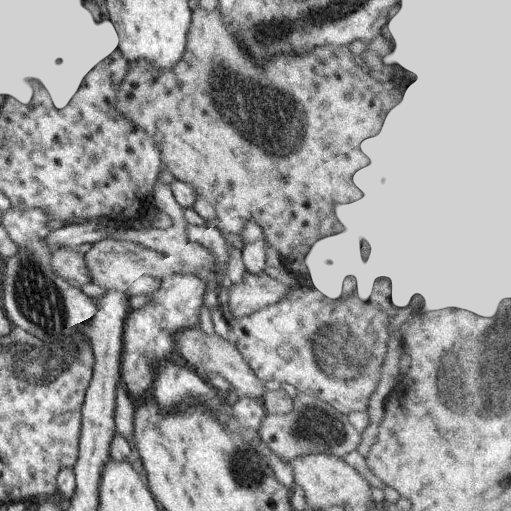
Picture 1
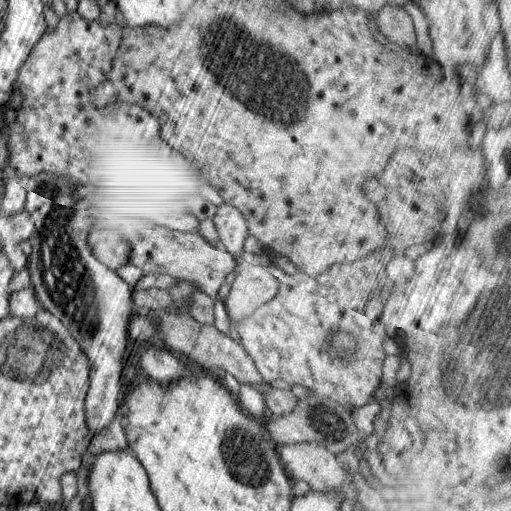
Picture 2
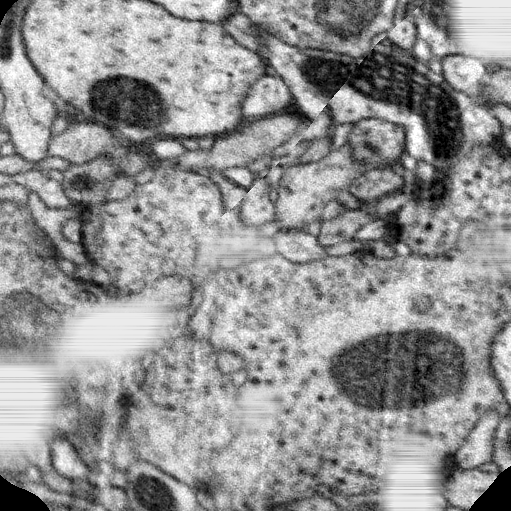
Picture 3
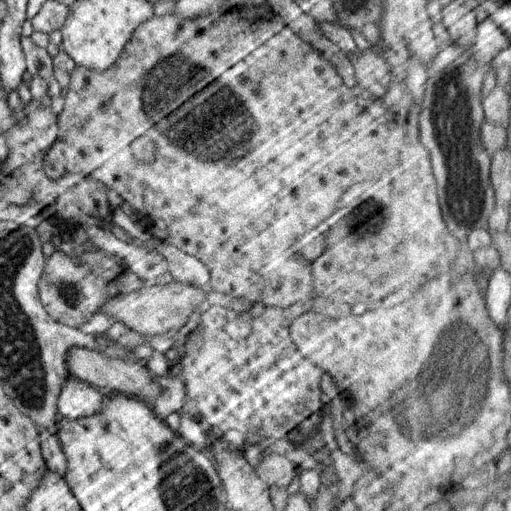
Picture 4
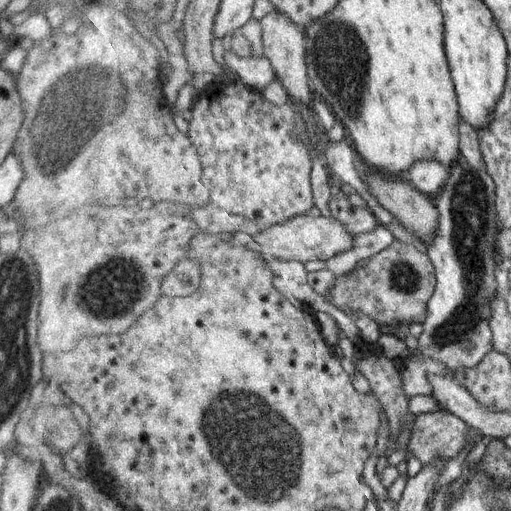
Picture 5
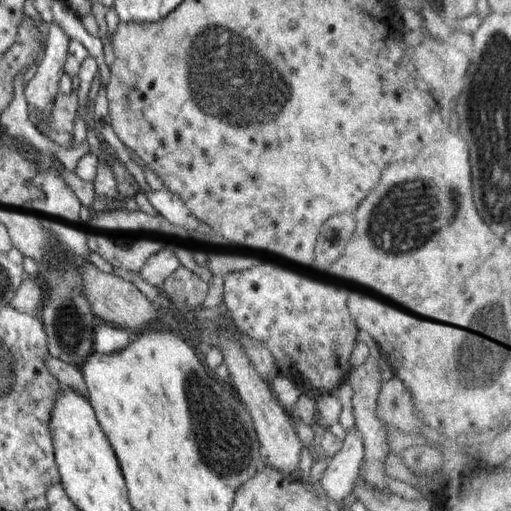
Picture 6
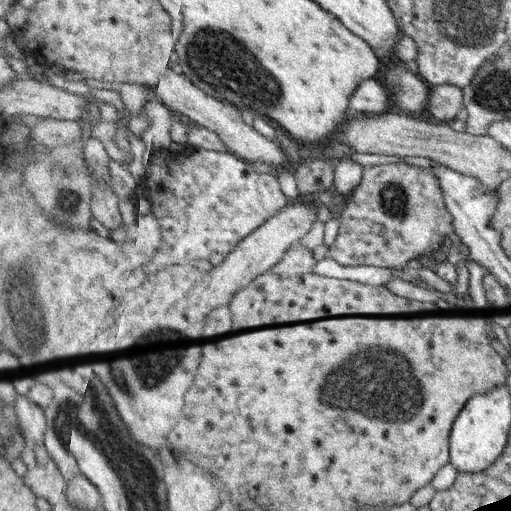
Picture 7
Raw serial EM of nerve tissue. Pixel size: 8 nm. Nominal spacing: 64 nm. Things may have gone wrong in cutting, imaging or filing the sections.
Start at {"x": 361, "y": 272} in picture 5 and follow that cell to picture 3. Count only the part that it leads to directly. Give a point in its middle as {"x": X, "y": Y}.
{"x": 377, "y": 141}

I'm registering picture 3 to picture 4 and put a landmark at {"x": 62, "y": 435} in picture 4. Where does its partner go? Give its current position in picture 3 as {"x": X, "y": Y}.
{"x": 262, "y": 58}

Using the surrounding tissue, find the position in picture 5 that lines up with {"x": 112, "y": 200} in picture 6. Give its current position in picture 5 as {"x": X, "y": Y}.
{"x": 387, "y": 344}

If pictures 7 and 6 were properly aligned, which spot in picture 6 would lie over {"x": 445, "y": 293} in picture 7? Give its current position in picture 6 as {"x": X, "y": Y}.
{"x": 116, "y": 154}

